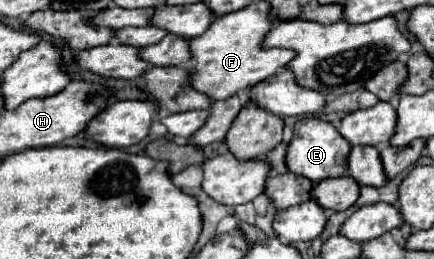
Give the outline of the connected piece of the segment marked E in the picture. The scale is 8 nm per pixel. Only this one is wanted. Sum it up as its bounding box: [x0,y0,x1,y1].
[284,118,350,184]

